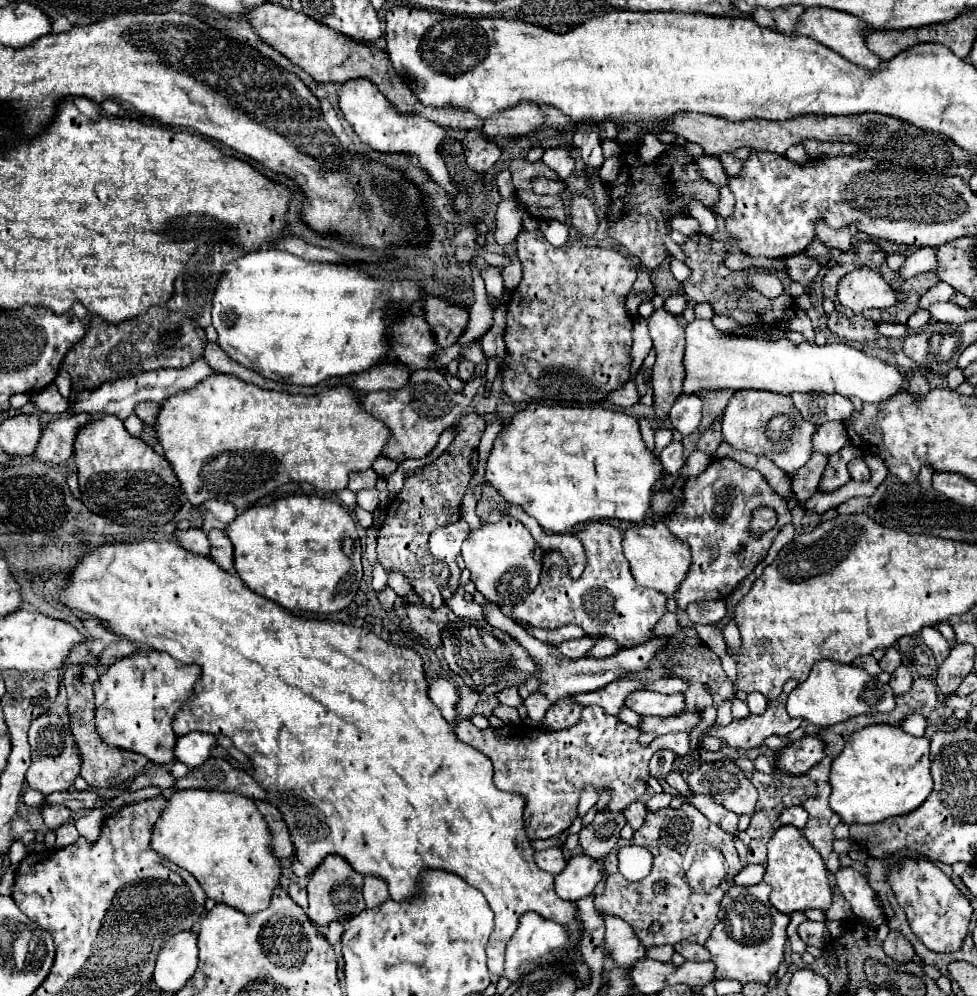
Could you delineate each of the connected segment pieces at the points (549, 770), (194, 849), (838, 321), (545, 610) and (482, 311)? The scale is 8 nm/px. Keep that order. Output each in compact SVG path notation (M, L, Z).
M600 706L584 708L580 722L574 724L572 728L564 728L564 730L540 730L538 732L536 726L504 726L504 728L480 730L470 722L470 718L458 720L454 724L454 730L456 730L458 740L474 746L476 750L480 750L482 754L486 754L492 760L492 764L494 764L494 784L500 790L514 790L514 792L524 796L524 800L526 800L524 822L526 822L526 832L528 832L530 840L552 838L552 836L568 830L568 826L576 818L580 792L586 784L592 784L600 792L606 786L610 786L614 796L612 796L608 808L614 810L614 812L620 812L628 804L632 804L632 802L636 802L644 796L644 792L648 788L648 778L650 778L648 776L648 762L650 762L650 758L656 750L670 748L678 756L692 754L690 734L686 734L686 732L664 734L664 736L658 736L650 746L642 746L642 744L638 744L638 736L640 736L638 728L622 724L614 716L606 714Z
M178 790L178 792L174 792L170 798L168 798L168 804L166 804L166 808L162 810L162 814L160 814L160 818L156 820L156 824L154 824L154 828L152 828L152 850L154 852L158 852L160 856L164 856L166 860L170 860L172 864L176 864L176 866L180 866L180 868L184 868L184 870L188 870L196 880L198 880L198 884L204 888L204 892L206 892L206 896L208 898L212 898L214 902L222 902L222 904L228 904L228 906L232 906L232 908L236 908L236 910L240 910L240 912L244 912L244 914L254 914L254 912L260 912L260 910L266 910L268 908L268 904L270 904L270 898L272 898L272 892L274 892L274 888L278 886L278 878L280 878L280 860L272 854L272 850L270 850L270 830L268 830L268 826L266 826L266 822L264 822L264 816L260 816L260 812L258 812L258 808L256 808L256 804L254 804L254 800L252 798L246 798L246 796L240 796L240 794L234 794L234 792L208 792L208 790Z
M832 312L832 316L828 316L826 328L834 332L836 336L850 340L850 342L866 342L866 340L878 338L876 324L864 318L862 314L854 314L852 318L846 318L840 312Z
M588 524L576 534L586 548L588 564L584 574L574 580L568 574L568 564L558 550L548 552L542 558L542 574L536 590L512 608L516 622L526 620L536 628L560 628L566 624L578 624L588 636L610 636L622 646L632 648L652 638L654 624L666 612L666 596L652 588L640 588L630 574L628 560L622 554L622 530L610 524Z
M474 266L474 294L476 294L476 302L474 306L470 308L470 322L466 326L466 334L464 338L458 340L460 346L466 346L470 344L472 340L480 338L490 326L492 326L492 308L488 306L488 298L486 298L486 288L484 288L484 280L480 278L480 272L478 268Z

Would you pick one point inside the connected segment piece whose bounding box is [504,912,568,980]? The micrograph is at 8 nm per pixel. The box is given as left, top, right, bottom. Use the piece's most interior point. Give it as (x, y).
(535, 936)

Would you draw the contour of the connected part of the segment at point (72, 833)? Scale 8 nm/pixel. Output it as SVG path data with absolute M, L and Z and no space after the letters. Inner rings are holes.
M64 824L56 830L56 848L64 848L72 842L76 842L80 838L78 830L74 828L74 824Z

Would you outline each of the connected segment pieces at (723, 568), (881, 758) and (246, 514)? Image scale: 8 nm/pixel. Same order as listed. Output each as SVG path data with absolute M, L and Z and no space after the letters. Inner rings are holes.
M712 458L710 466L684 482L684 500L680 506L666 514L668 528L692 548L692 568L686 580L674 592L674 600L680 610L686 610L690 602L696 600L724 600L742 578L746 578L768 554L774 536L790 524L792 516L786 502L770 488L764 476L750 470L736 460ZM758 506L770 506L778 512L778 524L774 530L760 538L748 532L752 510Z
M876 724L862 728L830 768L830 808L844 824L876 824L892 816L914 812L932 792L930 776L930 740L916 738L900 726Z
M306 494L276 498L266 506L250 506L224 528L234 548L234 570L256 594L292 610L332 614L344 610L362 580L360 540L356 524L342 504Z

